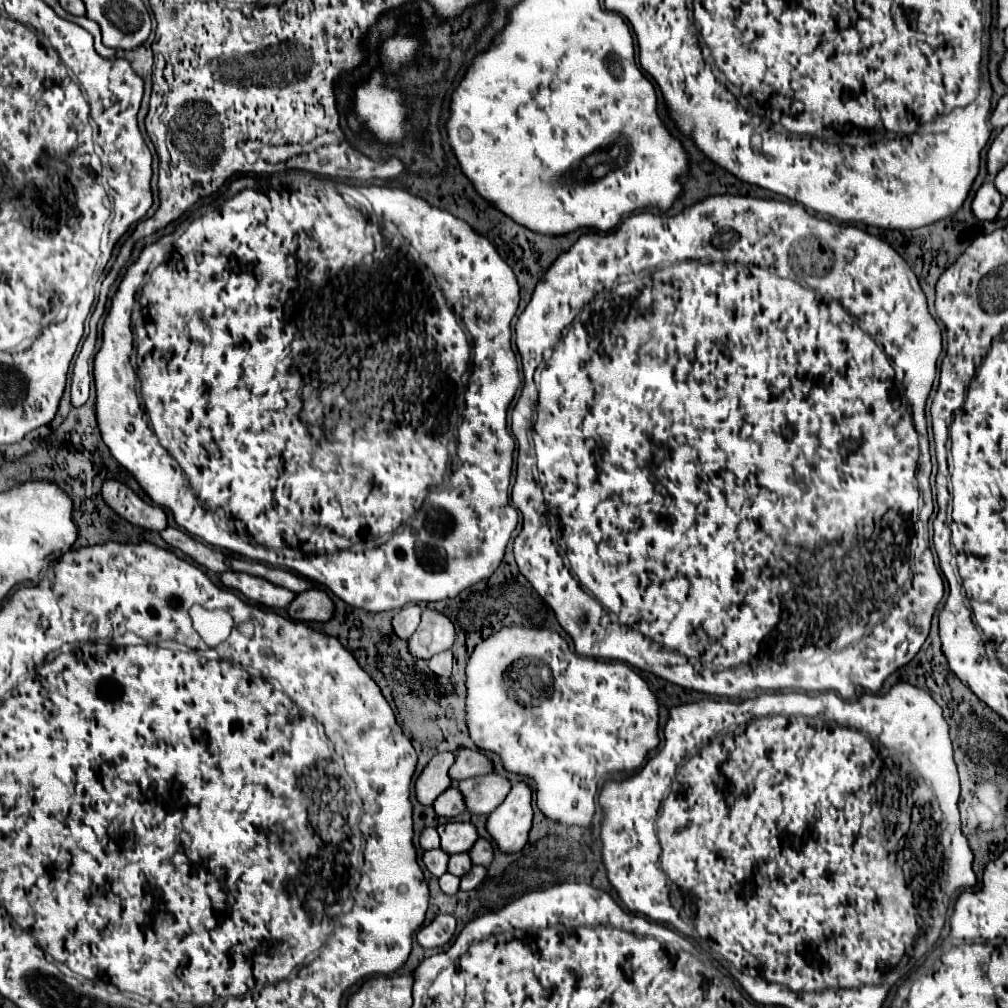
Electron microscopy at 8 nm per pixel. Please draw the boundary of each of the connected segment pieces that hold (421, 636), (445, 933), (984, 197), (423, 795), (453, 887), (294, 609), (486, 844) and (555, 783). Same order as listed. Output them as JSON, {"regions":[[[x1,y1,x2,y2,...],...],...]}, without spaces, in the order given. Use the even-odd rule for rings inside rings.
{"regions":[[[426,608,422,612,422,622,410,638,410,652,418,658,430,660,434,654,448,650,454,644,454,624,440,612]],[[438,914,428,926,424,926,416,940,420,942,422,948,440,948,444,946,456,930,456,918,450,914]],[[988,180,976,192,976,198,972,202,972,212,978,220,996,220,1002,202,1004,202,1004,198,998,194,994,182]],[[438,752,428,762,424,772,416,780,416,796,422,804,434,804,434,800,454,784,454,780,450,780,448,776,448,770,454,760,456,756,452,752]],[[446,872,444,876,440,876,440,888,444,894,456,894,460,888,460,878]],[[312,588,294,598,288,606,288,614,298,622,328,622,334,616,334,602,324,590]],[[478,838,476,844,470,850,470,858,474,864,482,864,482,866,490,866,492,858,494,858,494,848,492,842,486,838]],[[506,626,476,646,468,660,466,676,466,722,470,738,478,748,500,754,506,770,534,780,538,808,550,820,588,826,596,810,598,784,610,772,638,768,648,750,658,746,658,702,648,684,622,662,608,663,574,654,568,642,556,632],[532,658,546,670,546,676,538,680,546,692,536,706,512,698,504,682,504,674,508,674,512,662]]]}

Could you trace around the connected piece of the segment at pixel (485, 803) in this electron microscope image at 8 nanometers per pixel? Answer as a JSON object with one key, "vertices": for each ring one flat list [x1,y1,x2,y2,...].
{"vertices":[[486,774,460,780,458,788,464,794,468,812,490,814,504,802,512,788,512,782,500,774]]}

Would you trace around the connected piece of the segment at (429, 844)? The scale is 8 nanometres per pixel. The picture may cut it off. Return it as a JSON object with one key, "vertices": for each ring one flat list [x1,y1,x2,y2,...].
{"vertices":[[424,828,422,836,420,836,420,846,424,850,432,850,440,846,440,836,436,834,436,828]]}

